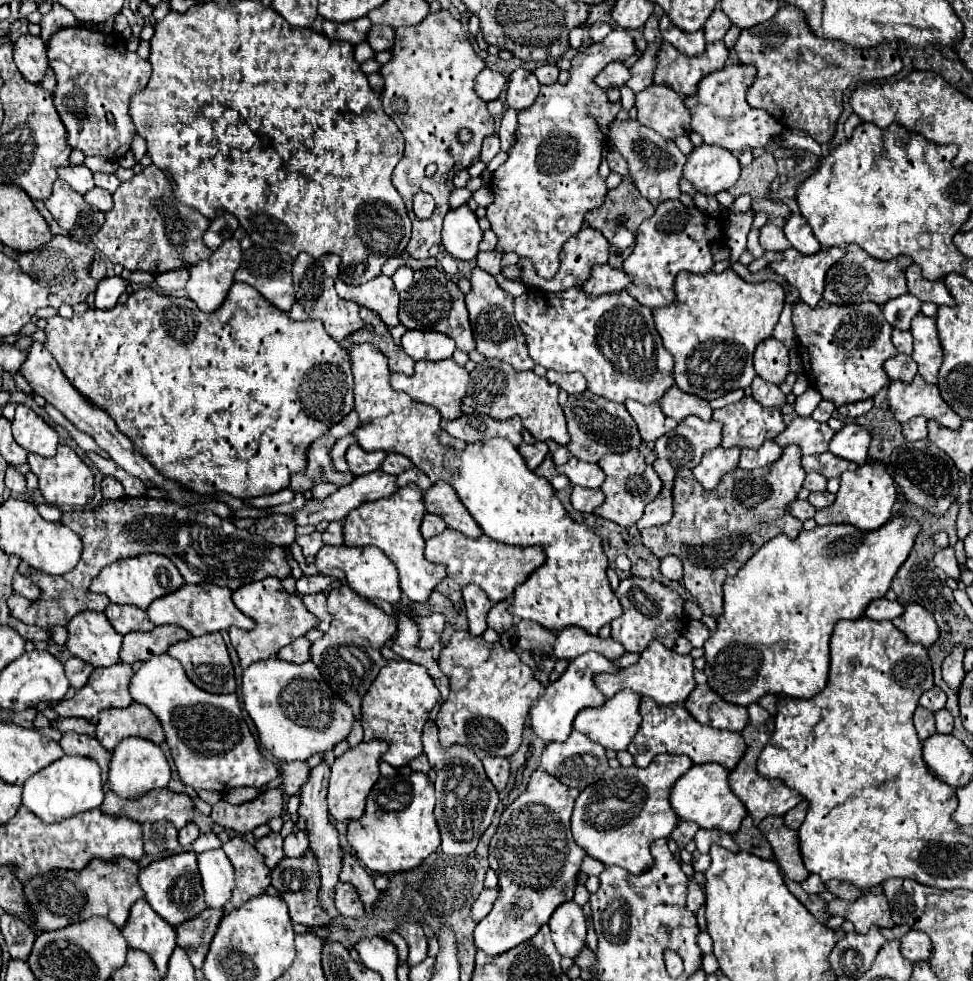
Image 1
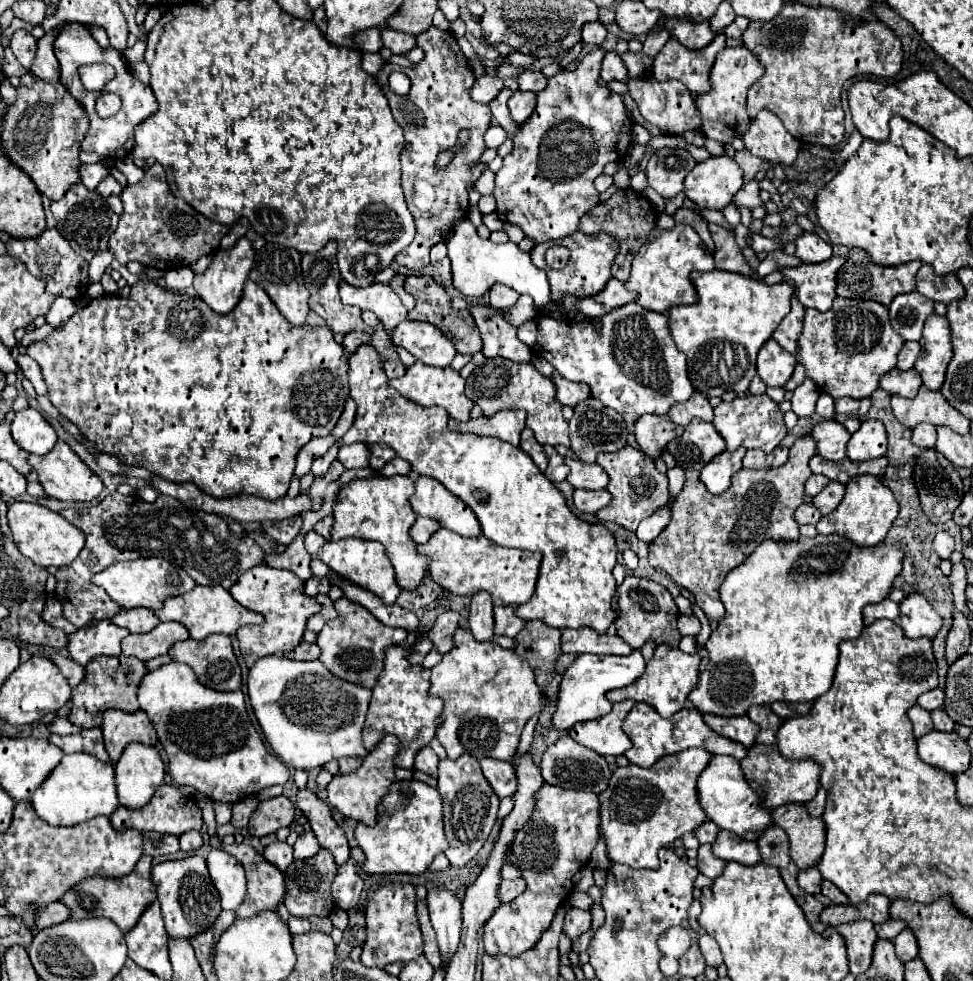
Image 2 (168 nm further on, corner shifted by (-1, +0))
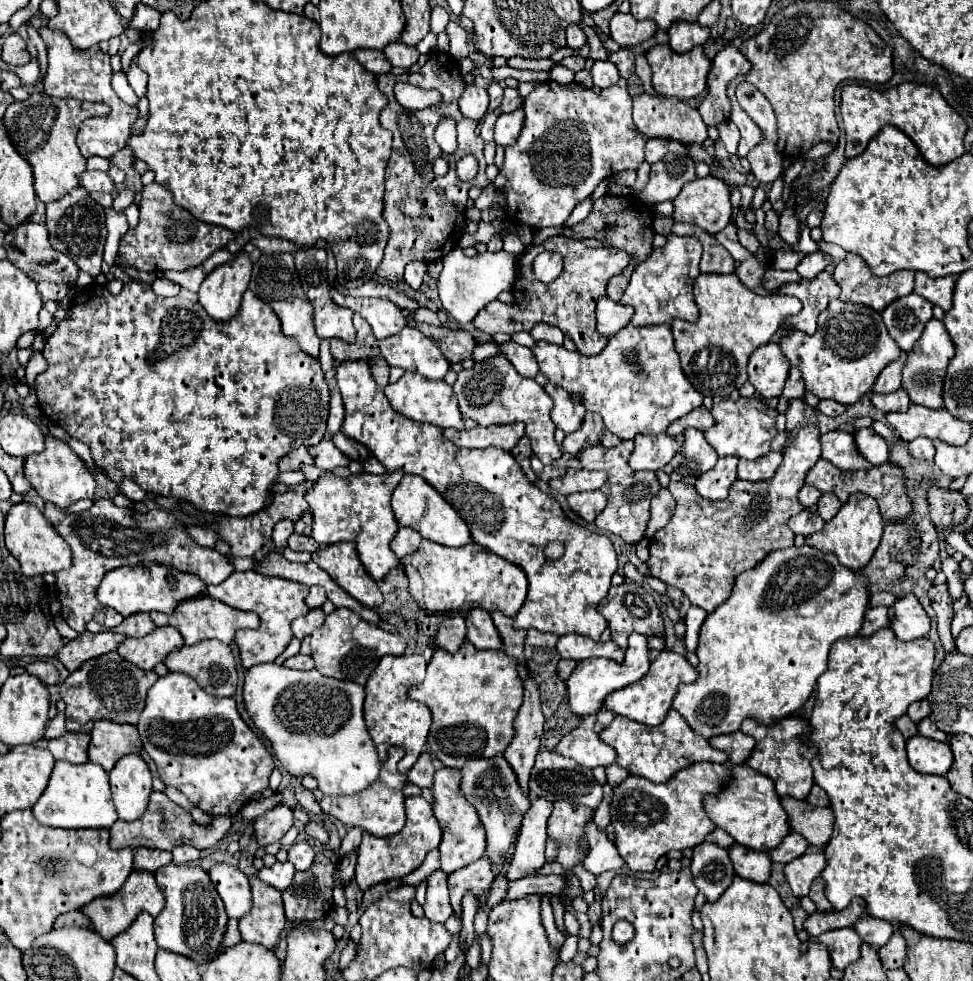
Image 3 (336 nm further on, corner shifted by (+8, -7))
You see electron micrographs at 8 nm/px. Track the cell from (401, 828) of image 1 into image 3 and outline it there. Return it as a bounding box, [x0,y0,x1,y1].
[356,796,442,890]

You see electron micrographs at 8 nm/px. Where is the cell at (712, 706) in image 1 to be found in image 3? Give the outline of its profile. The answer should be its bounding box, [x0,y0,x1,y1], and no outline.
[708,730,754,764]

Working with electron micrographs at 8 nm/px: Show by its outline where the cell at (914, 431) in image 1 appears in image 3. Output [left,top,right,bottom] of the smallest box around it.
[908,438,934,460]

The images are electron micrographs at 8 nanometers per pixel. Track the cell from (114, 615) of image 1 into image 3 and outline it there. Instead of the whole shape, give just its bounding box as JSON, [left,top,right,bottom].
[112,614,154,638]

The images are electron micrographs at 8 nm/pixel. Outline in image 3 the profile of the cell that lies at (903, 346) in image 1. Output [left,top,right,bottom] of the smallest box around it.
[872,352,908,394]

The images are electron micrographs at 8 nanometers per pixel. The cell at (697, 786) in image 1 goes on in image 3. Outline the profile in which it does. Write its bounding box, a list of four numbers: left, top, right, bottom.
[702,764,790,852]

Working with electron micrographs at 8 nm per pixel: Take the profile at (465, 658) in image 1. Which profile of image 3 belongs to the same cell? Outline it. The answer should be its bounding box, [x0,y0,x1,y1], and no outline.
[410,642,524,768]

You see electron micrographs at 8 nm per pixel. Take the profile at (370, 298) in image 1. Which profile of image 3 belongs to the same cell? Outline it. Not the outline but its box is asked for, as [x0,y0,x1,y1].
[332,290,406,338]

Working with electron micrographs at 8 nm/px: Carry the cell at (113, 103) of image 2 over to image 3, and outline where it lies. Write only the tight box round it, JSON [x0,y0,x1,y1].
[4,94,110,204]

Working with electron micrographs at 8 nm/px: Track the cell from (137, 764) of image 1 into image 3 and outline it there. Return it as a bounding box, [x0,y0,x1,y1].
[110,754,152,820]

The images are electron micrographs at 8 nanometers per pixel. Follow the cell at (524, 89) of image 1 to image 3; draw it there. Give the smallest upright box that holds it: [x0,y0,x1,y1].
[494,108,524,146]

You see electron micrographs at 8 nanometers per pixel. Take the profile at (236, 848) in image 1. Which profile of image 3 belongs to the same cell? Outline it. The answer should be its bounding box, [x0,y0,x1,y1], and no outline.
[238,876,286,950]

